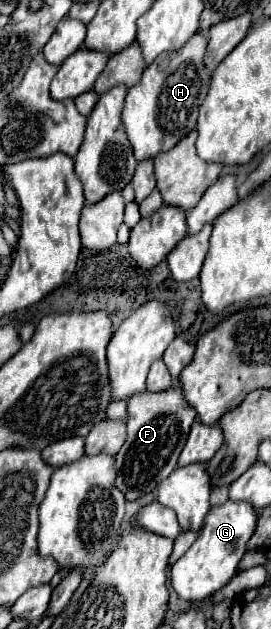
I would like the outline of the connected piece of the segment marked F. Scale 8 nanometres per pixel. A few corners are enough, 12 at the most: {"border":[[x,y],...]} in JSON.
{"border":[[179,386],[127,402],[115,486],[127,500],[175,470],[195,414]]}

